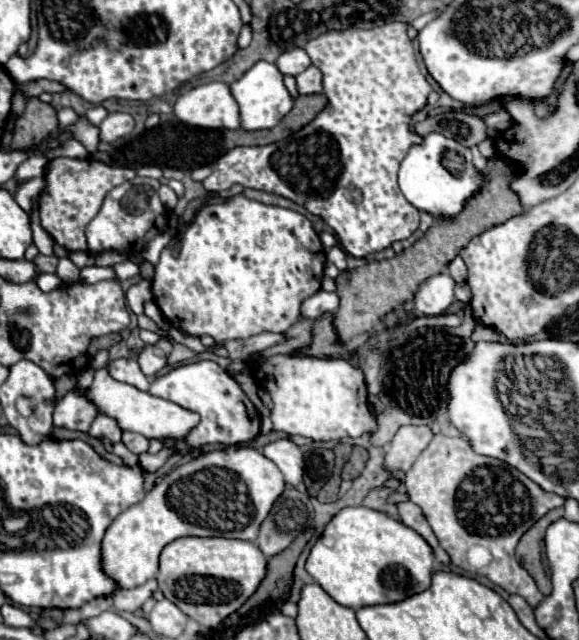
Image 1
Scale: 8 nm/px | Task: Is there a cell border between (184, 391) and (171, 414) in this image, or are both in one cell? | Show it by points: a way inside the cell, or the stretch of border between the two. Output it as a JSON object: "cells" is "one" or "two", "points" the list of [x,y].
{"cells":"two","points":[[148,391],[151,395],[167,399],[167,401],[179,404],[185,409],[199,413],[200,425],[184,440]]}

